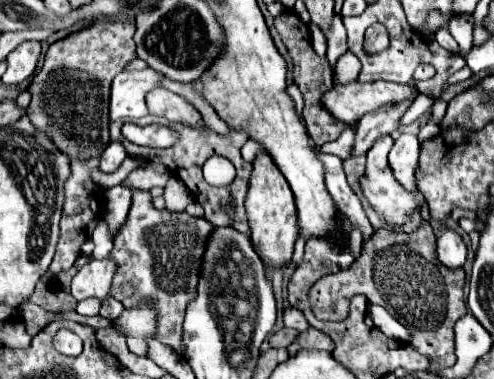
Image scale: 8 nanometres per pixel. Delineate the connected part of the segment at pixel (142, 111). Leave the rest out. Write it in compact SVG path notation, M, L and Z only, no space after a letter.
M152 68L144 70L124 70L112 82L112 96L110 96L110 120L118 120L124 116L146 116L148 108L144 96L162 86L164 76L154 72Z

